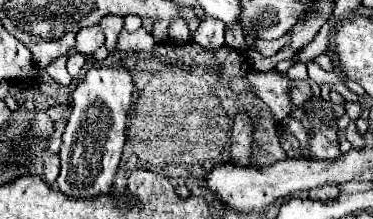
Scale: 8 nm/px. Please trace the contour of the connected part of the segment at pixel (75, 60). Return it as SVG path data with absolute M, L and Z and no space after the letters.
M71 54L71 56L69 56L69 62L67 62L69 74L71 74L71 76L77 76L79 70L83 68L83 64L85 64L85 56L83 56L83 54Z

